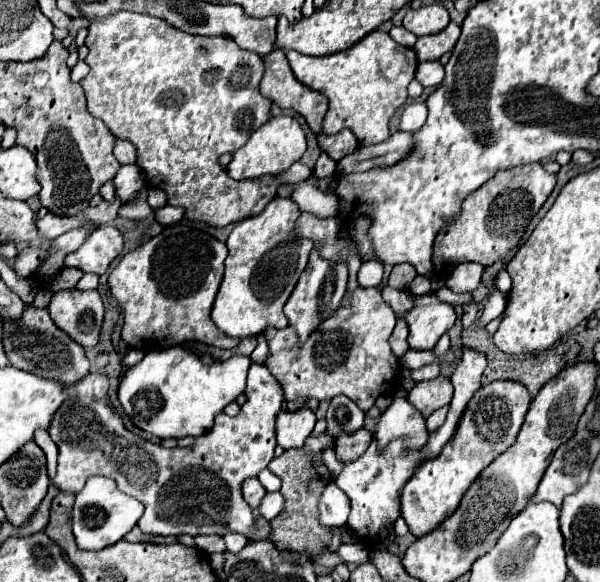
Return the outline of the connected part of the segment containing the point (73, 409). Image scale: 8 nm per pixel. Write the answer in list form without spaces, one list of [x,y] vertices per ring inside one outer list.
[[[253,363],[249,367],[249,375],[247,375],[247,389],[245,389],[247,401],[241,407],[239,415],[229,417],[225,413],[219,413],[215,417],[215,425],[211,427],[211,431],[197,437],[195,445],[191,445],[187,449],[181,449],[181,447],[165,449],[161,445],[153,445],[153,443],[133,435],[131,431],[127,431],[123,427],[121,417],[107,403],[107,399],[109,399],[107,389],[109,389],[109,381],[105,375],[99,375],[99,373],[91,373],[87,377],[83,377],[81,381],[77,381],[75,385],[71,385],[71,389],[69,389],[71,397],[61,405],[61,409],[57,411],[57,415],[53,417],[53,423],[49,427],[49,435],[59,447],[59,467],[57,467],[57,475],[51,479],[51,483],[59,491],[79,493],[83,489],[87,477],[91,477],[91,475],[105,475],[105,477],[115,479],[117,485],[121,487],[121,491],[129,493],[131,497],[139,499],[145,505],[145,513],[139,519],[139,529],[149,535],[161,535],[161,537],[221,535],[223,537],[227,533],[241,533],[249,541],[253,541],[253,537],[257,533],[257,523],[253,521],[251,507],[243,501],[241,483],[247,477],[253,477],[261,469],[265,469],[269,465],[269,461],[273,459],[273,451],[277,445],[275,443],[275,419],[277,419],[277,413],[281,411],[281,403],[285,401],[283,389],[281,389],[279,381],[269,373],[269,369],[265,365]]]

